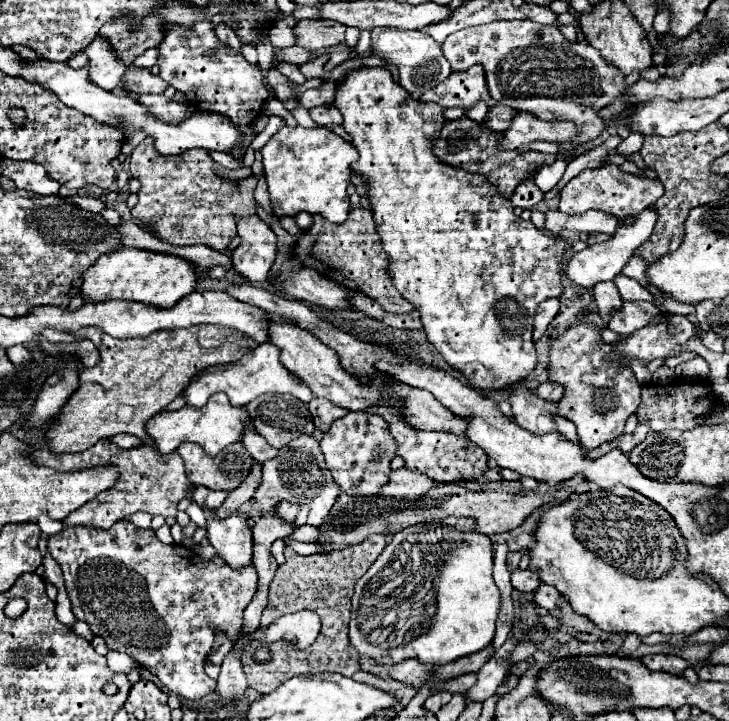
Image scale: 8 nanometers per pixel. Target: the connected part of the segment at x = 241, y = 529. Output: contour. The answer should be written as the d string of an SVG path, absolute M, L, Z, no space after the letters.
M204 508L206 514L206 534L210 544L226 564L232 568L244 568L252 562L252 532L248 518L244 514L230 514L218 520L216 510Z

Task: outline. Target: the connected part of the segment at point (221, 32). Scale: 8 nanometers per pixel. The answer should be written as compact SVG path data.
M221 23L215 30L218 38L235 52L241 53L241 41L235 32L227 25Z

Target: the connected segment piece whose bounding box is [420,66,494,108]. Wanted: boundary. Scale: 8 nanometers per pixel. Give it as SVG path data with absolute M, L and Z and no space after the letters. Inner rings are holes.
M480 66L470 68L468 72L452 72L448 80L438 84L432 90L426 90L420 102L436 102L442 108L470 108L476 102L484 102L486 106L494 106L488 96L488 88L484 88L484 72Z

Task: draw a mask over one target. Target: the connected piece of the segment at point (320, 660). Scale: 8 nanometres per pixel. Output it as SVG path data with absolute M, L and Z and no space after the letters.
M372 534L364 544L356 544L352 548L344 548L344 552L332 554L314 554L314 556L298 556L290 548L284 548L286 562L278 568L272 584L270 584L270 602L262 614L260 624L268 626L276 618L298 612L312 610L320 616L322 628L314 644L306 650L296 648L272 648L272 660L268 664L256 664L252 660L252 652L260 648L260 642L248 642L242 648L242 668L248 678L248 686L260 694L270 694L280 684L294 676L312 676L324 672L336 672L342 676L352 676L358 670L358 650L350 646L348 640L348 622L350 622L350 600L354 594L354 584L364 576L364 572L372 566L378 554L388 544L388 536Z

